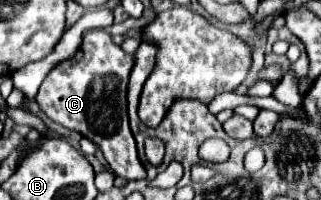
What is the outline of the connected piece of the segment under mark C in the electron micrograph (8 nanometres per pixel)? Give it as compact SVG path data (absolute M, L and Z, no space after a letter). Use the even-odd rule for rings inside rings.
M88 30L78 52L50 70L36 94L36 102L50 120L80 132L84 138L100 146L106 162L116 176L122 176L126 180L138 180L144 178L146 170L138 158L136 142L128 126L128 68L132 68L132 56L124 54L122 48L112 42L106 30Z

